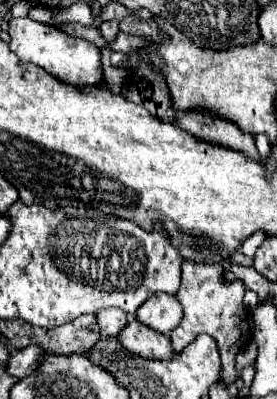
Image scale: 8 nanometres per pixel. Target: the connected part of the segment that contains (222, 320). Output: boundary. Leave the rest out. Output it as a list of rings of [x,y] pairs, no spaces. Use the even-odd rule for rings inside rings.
[[[184,261],[182,265],[182,283],[176,293],[178,301],[182,303],[184,317],[180,325],[170,333],[172,347],[180,353],[188,343],[192,343],[200,333],[208,333],[214,337],[218,351],[222,353],[222,375],[224,383],[234,383],[234,357],[248,345],[252,339],[250,335],[250,311],[244,305],[246,287],[242,281],[226,281],[224,279],[224,265],[222,263],[196,263]]]

